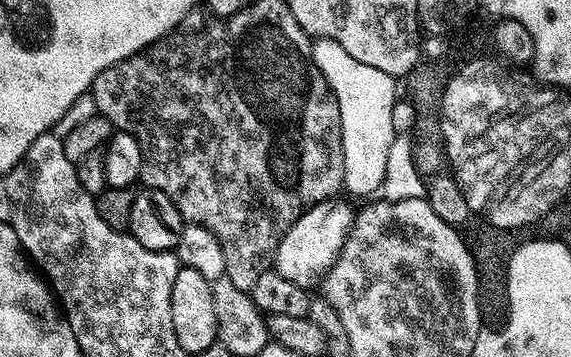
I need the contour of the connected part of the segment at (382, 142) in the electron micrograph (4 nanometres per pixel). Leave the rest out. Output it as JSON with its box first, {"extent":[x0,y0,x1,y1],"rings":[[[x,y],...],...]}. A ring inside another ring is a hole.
{"extent":[312,38,399,194],"rings":[[[326,38],[312,43],[313,65],[325,78],[333,99],[337,101],[341,117],[341,143],[343,144],[344,189],[353,194],[374,194],[380,191],[387,170],[387,152],[391,148],[395,131],[391,124],[391,108],[399,94],[393,91],[395,80],[371,64],[359,64],[355,56],[347,56],[339,44]]]}

